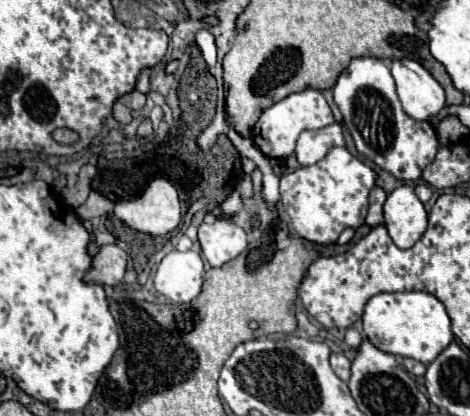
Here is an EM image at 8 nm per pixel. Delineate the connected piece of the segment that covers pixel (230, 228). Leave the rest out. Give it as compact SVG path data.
M218 217L214 223L202 223L198 227L198 241L206 261L212 267L222 267L246 249L248 235L234 221Z

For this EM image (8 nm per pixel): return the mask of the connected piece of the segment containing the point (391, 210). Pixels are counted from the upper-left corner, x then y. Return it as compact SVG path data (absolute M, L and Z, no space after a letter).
M400 185L384 203L384 225L400 249L412 247L428 227L428 213L412 185Z

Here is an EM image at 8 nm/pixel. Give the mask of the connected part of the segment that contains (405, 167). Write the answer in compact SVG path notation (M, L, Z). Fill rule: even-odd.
M374 57L354 59L338 77L332 93L338 109L344 115L344 125L348 127L356 149L372 159L378 167L386 169L400 181L416 181L422 175L424 167L434 161L440 147L436 131L428 121L418 123L402 111L386 61Z

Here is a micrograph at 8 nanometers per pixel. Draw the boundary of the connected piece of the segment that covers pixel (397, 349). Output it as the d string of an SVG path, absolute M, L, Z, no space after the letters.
M410 291L410 293L380 293L374 295L364 309L364 335L368 341L384 353L394 357L410 357L424 365L432 363L440 351L444 351L454 333L450 329L450 317L444 305L430 293Z

